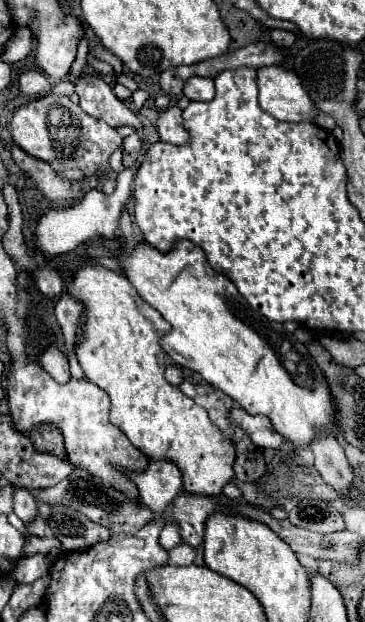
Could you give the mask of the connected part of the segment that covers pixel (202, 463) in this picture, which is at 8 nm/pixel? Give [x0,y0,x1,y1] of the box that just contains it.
[68,264,236,494]

